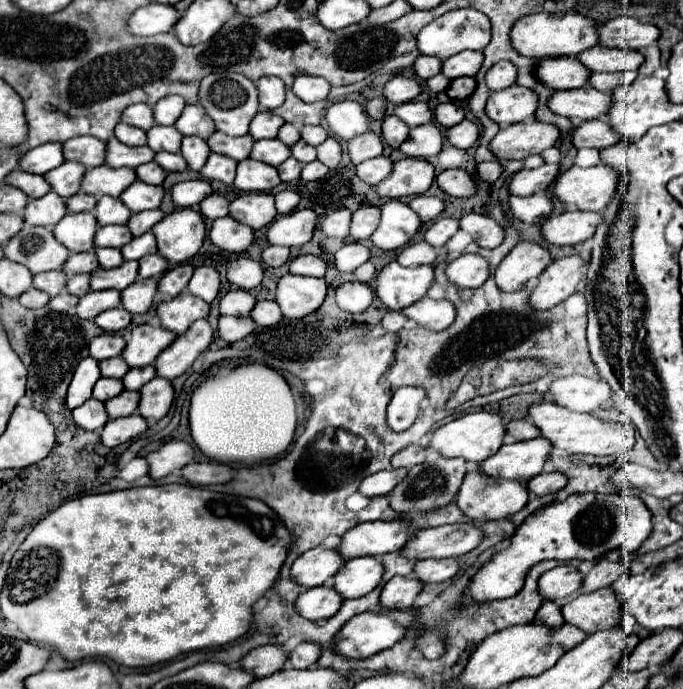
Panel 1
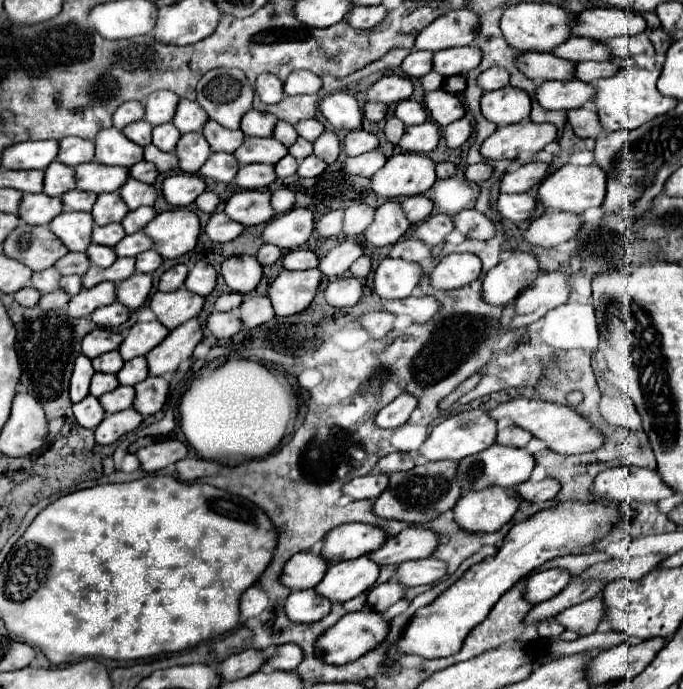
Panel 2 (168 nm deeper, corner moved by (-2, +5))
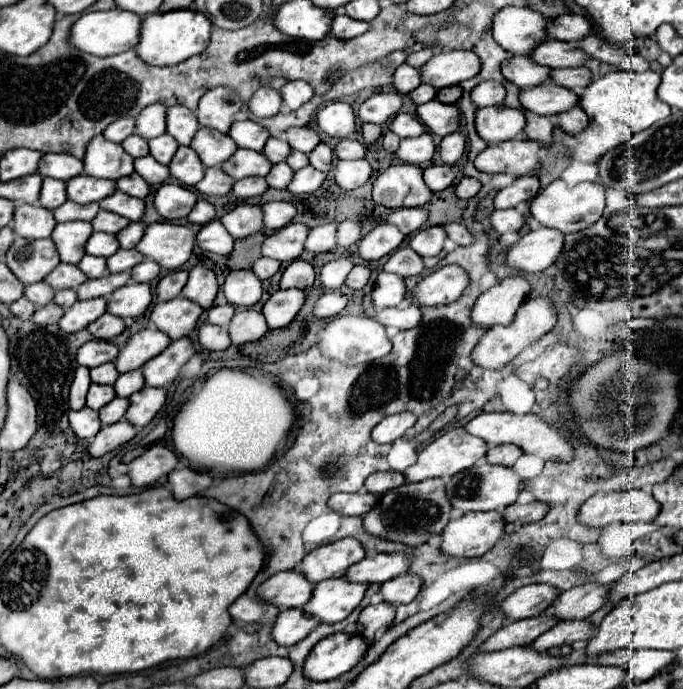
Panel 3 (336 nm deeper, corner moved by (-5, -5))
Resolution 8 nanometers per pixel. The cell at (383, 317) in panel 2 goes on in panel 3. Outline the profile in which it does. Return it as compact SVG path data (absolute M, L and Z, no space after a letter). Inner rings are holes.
M338 315L326 321L324 327L320 329L318 349L328 359L336 359L346 365L360 365L360 363L368 363L368 361L388 355L392 349L392 343L386 335L384 325L380 325L376 319L358 317L358 315Z

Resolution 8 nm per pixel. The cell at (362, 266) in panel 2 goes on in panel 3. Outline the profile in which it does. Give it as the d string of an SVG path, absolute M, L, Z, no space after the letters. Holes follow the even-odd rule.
M358 265L354 267L350 273L348 273L348 279L346 279L346 285L350 289L362 289L370 279L370 269L366 265Z

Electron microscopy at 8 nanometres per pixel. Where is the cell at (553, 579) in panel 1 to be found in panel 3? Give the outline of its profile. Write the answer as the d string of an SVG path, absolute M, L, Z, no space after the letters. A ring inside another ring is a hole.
M526 585L526 587L520 587L518 591L510 593L500 603L500 611L502 611L504 619L510 619L510 621L536 617L536 615L544 613L548 605L552 605L552 601L558 597L558 593L560 591L554 589L552 585Z

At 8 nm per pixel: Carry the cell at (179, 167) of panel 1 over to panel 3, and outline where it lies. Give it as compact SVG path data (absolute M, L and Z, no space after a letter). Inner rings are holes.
M152 155L134 159L134 171L136 171L144 181L148 181L150 185L160 185L160 183L164 183L164 181L170 177L168 167L166 167L166 165L160 165Z

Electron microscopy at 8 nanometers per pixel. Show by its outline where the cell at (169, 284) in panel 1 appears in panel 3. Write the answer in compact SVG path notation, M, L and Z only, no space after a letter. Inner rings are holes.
M180 269L174 273L168 273L166 277L162 277L156 285L156 295L158 299L174 299L182 293L184 285L188 281L188 271Z

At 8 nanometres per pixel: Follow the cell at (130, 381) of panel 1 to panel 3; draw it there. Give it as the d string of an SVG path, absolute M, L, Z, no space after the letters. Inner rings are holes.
M140 369L136 371L128 371L124 375L120 375L114 383L114 391L116 391L116 397L130 397L132 393L140 391L144 387L144 375Z

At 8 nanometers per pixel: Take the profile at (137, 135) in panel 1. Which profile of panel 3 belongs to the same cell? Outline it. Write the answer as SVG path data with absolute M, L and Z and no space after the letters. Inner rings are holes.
M130 135L128 139L122 141L122 147L124 147L124 151L128 151L128 155L132 155L132 157L144 157L144 155L150 153L148 141L146 141L146 139L140 139L140 135Z

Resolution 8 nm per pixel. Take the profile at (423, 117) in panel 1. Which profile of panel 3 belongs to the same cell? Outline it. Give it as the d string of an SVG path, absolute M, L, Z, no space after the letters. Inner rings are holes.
M398 113L398 115L394 117L394 121L390 123L390 131L396 133L396 135L400 135L400 137L404 139L404 137L418 137L418 135L422 135L426 129L424 129L424 125L422 125L416 117L406 115L406 113Z

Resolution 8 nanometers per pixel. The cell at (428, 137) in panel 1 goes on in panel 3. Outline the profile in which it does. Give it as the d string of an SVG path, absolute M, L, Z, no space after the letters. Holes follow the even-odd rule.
M428 133L412 139L402 139L400 149L396 151L396 157L402 159L404 163L420 165L424 161L430 161L434 155L434 141Z

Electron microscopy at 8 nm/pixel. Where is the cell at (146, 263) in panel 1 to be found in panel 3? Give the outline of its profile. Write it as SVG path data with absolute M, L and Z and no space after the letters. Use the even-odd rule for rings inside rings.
M142 261L130 271L130 277L134 283L150 283L158 275L160 275L160 265L154 261Z

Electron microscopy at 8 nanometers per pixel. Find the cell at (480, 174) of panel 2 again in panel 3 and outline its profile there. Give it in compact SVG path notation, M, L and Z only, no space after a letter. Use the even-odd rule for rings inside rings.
M464 177L458 185L456 185L456 197L458 199L464 199L464 201L468 201L468 199L472 199L478 191L480 191L480 181L476 181L476 179L470 179L470 177Z

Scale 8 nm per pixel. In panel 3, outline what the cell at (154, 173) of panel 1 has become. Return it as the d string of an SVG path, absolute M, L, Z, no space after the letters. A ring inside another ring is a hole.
M136 173L118 179L116 187L118 187L118 191L122 191L126 195L134 195L138 199L144 199L148 195L148 191L150 191L150 185L140 175L136 175Z

